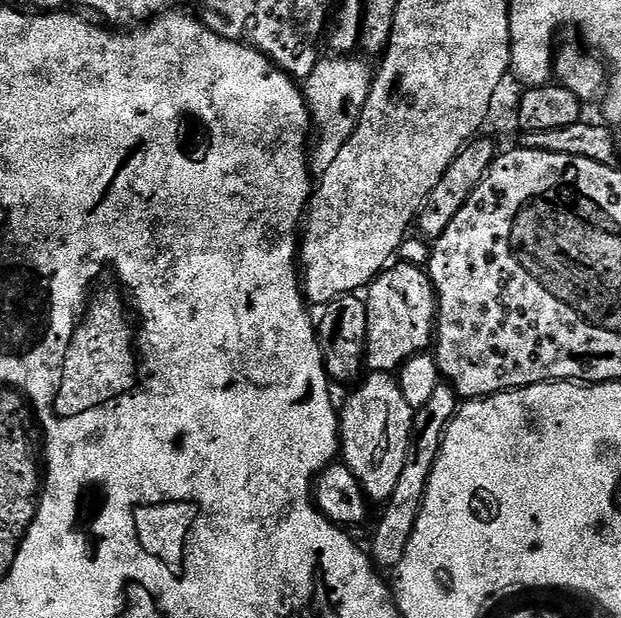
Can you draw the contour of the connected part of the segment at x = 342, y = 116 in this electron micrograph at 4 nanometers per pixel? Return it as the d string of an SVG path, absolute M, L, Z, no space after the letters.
M332 54L329 57L329 60L328 57L321 58L314 70L310 70L302 90L314 125L314 151L310 160L317 173L328 169L330 162L338 158L338 150L342 150L342 146L346 146L354 134L374 79L373 69L368 69L367 59L355 60L357 57L352 54Z

